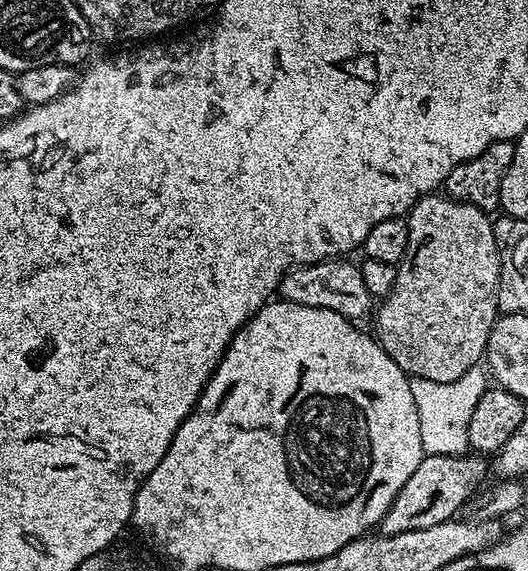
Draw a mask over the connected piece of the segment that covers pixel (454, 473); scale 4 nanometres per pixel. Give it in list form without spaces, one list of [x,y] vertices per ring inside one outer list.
[[[472,451],[454,457],[433,453],[424,456],[418,467],[414,467],[414,475],[410,475],[402,491],[398,491],[388,514],[380,520],[379,532],[387,535],[422,531],[426,527],[453,520],[461,512],[462,506],[472,500],[477,490],[485,484],[484,476],[490,473],[490,465],[484,461],[487,460],[483,456]]]

